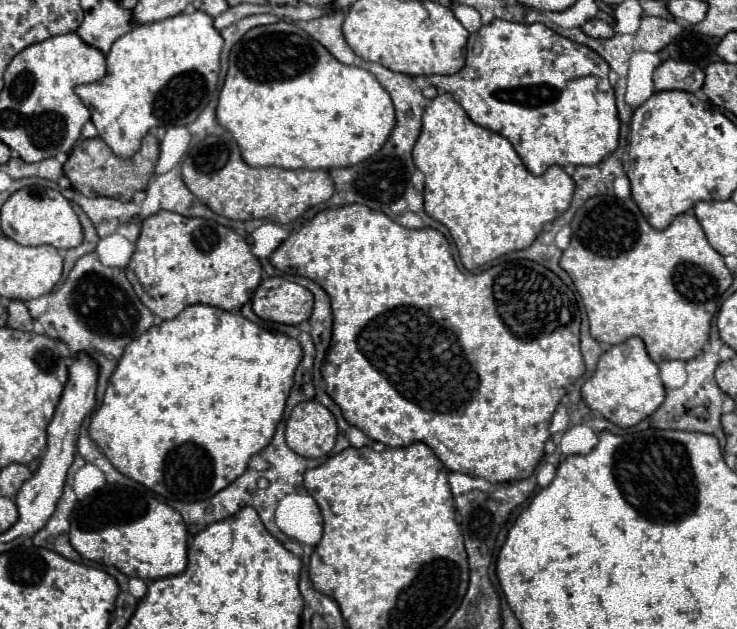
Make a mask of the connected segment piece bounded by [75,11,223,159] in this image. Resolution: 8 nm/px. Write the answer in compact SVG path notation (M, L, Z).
M203 11L191 15L179 13L175 17L143 23L119 37L111 51L107 53L107 73L103 79L87 85L77 85L75 93L81 97L85 107L91 111L91 121L99 131L99 137L109 145L109 149L121 157L129 159L139 151L141 139L153 127L169 125L189 125L209 103L217 89L219 79L219 53L223 39L213 27L213 19Z

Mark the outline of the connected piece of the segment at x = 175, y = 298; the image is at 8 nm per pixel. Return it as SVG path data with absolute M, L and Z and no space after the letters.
M159 211L151 217L147 217L141 223L141 235L135 245L135 253L131 255L131 261L127 265L127 279L133 285L137 297L141 303L159 315L161 319L173 319L177 317L185 307L205 303L213 305L225 311L235 311L241 309L257 289L263 277L263 269L259 259L251 253L247 241L233 233L231 229L209 221L209 219L193 219L193 217L183 217L173 211Z

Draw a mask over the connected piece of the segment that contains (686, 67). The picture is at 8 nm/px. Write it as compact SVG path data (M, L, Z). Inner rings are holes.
M667 59L653 71L653 83L655 83L655 91L681 89L695 93L701 89L703 69L687 61Z

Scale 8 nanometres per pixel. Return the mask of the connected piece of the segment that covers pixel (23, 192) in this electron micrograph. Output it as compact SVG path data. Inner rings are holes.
M43 185L23 187L5 201L1 207L1 229L21 245L53 245L57 249L71 249L83 243L81 223L69 201L57 189Z

